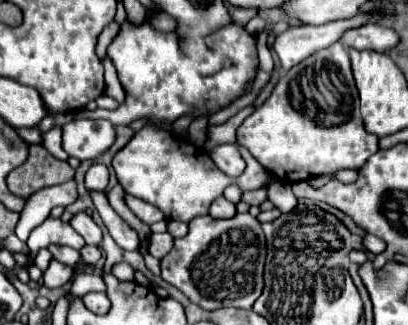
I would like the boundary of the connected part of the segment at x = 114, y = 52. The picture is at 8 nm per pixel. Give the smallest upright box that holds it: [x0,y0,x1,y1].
[74,23,258,125]

